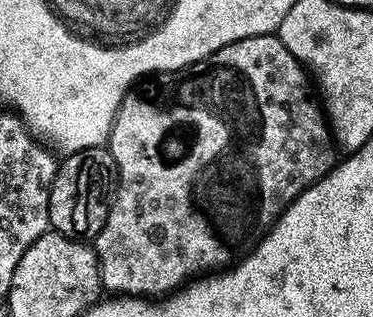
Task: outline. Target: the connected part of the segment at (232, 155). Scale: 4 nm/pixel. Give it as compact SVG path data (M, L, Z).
M273 33L244 37L235 43L224 45L219 51L215 51L201 61L196 61L186 69L159 73L138 81L126 93L121 106L117 109L113 129L109 132L107 148L117 164L117 196L114 197L107 219L95 238L101 284L110 294L146 299L160 299L170 293L178 292L186 283L202 275L230 268L235 259L240 258L250 248L251 241L245 237L253 237L252 239L264 237L280 219L282 211L303 190L326 177L339 161L333 134L322 106L315 96L315 89L306 66L297 61L295 55L287 51L281 38Z

